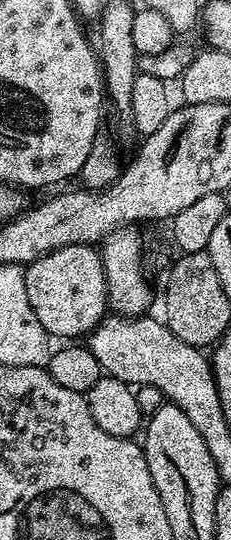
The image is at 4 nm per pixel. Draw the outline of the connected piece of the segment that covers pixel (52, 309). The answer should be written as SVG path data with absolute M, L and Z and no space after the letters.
M67 245L63 249L55 249L24 268L27 295L31 301L31 308L39 317L40 324L50 337L61 338L61 341L77 341L80 337L88 336L90 331L100 325L107 314L109 294L103 273L101 252L96 246Z

